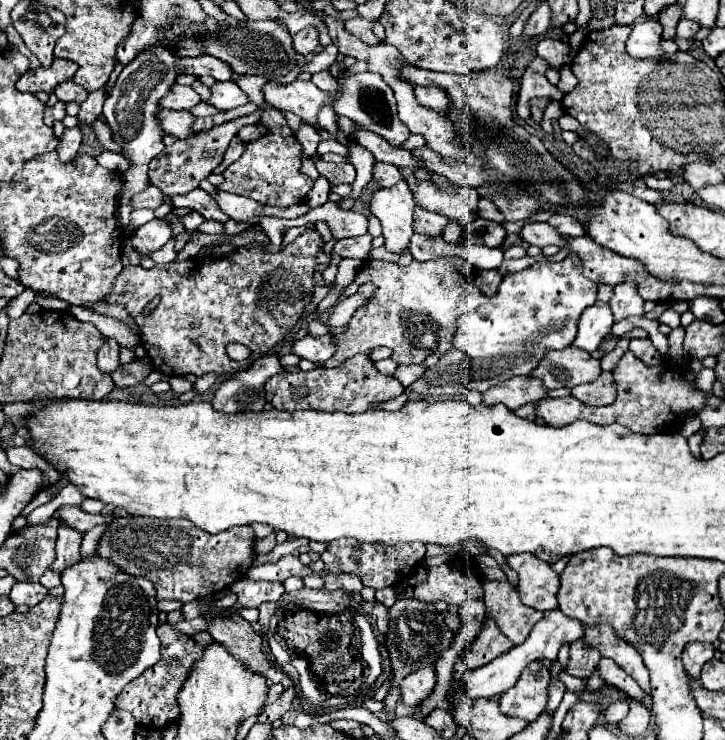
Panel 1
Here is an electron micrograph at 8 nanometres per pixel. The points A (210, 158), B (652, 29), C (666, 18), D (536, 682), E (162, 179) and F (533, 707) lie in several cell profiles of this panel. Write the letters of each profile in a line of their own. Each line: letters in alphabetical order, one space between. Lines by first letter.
A E
B
C
D F

